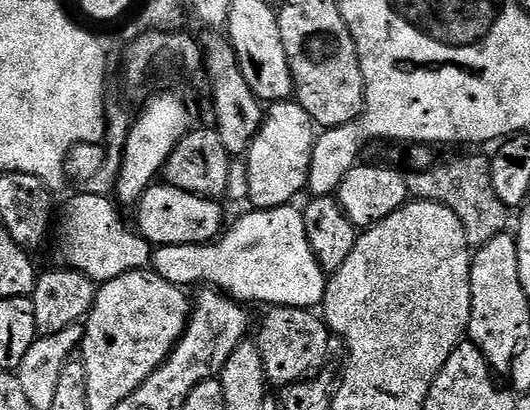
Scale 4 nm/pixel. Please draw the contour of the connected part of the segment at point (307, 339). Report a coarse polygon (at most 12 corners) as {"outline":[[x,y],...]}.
{"outline":[[273,306],[258,346],[269,384],[325,370],[328,324],[315,310]]}

